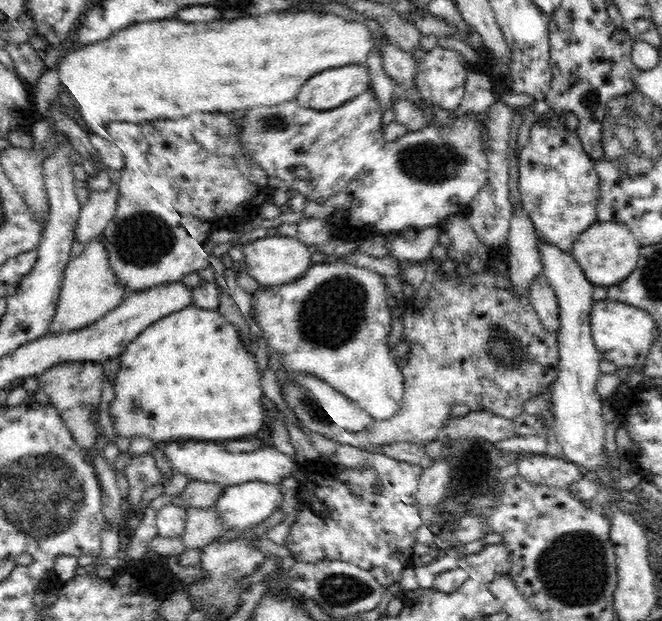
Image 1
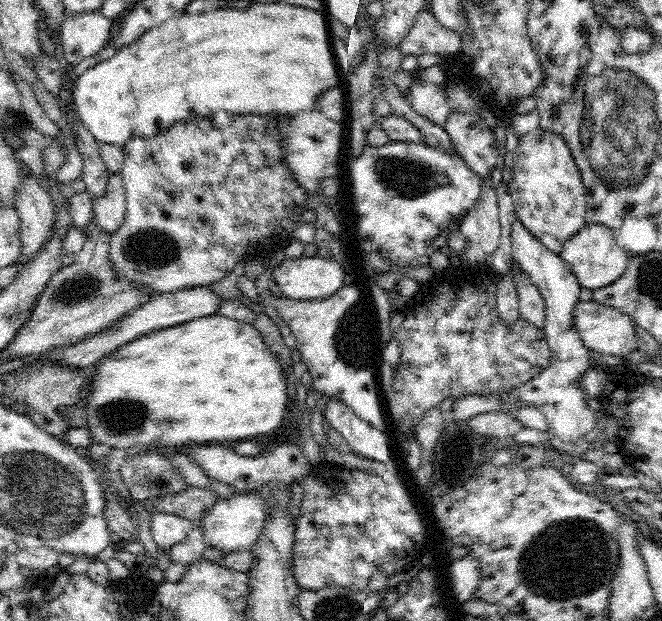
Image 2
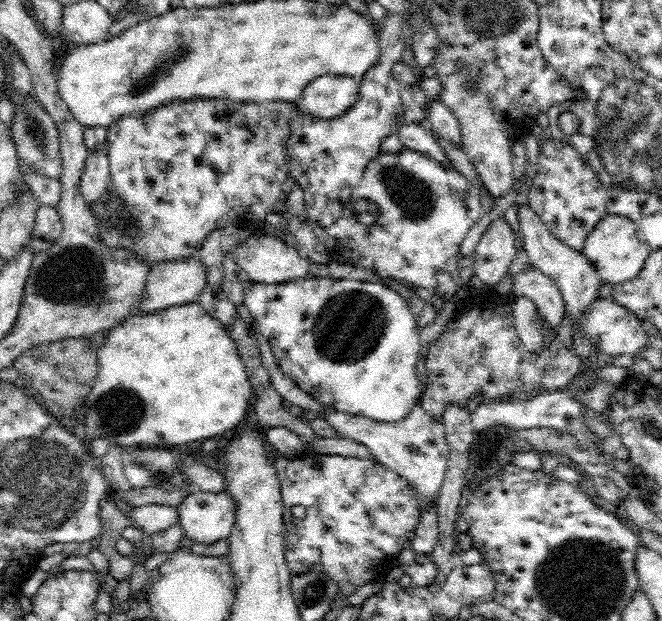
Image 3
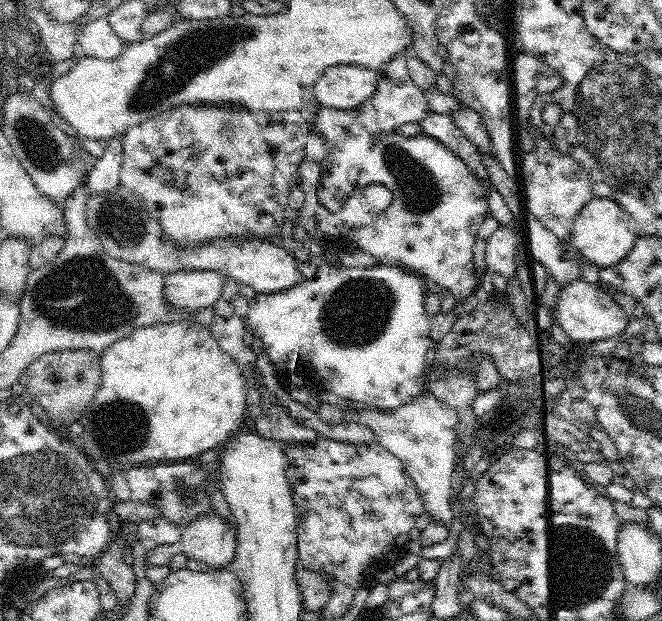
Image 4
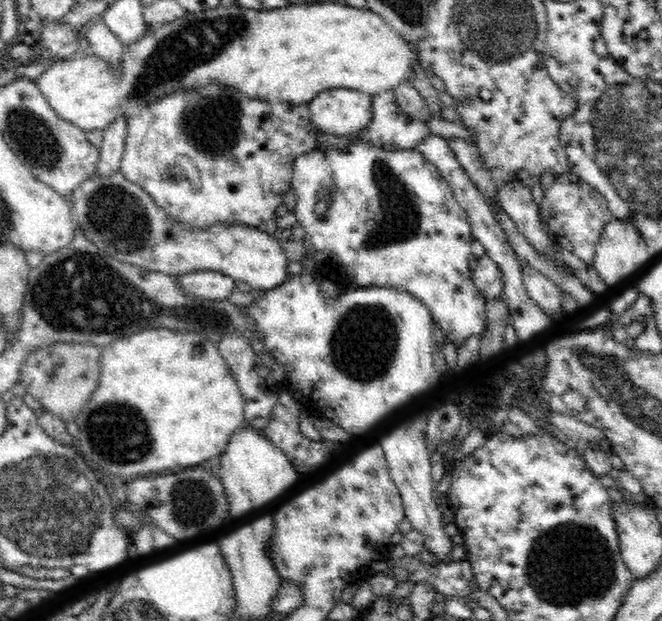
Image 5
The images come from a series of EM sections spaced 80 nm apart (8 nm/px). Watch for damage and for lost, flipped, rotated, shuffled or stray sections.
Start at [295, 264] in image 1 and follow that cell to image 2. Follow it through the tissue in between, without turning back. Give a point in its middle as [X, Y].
[303, 278]

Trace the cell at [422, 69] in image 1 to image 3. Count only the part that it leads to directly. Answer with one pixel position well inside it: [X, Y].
[444, 124]

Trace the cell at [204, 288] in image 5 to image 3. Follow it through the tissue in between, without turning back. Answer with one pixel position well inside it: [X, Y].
[170, 284]

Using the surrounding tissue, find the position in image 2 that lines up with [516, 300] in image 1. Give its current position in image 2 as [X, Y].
[507, 303]

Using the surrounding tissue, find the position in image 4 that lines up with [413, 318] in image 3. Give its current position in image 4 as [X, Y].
[421, 305]

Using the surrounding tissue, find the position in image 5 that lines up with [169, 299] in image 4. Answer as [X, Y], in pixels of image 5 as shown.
[170, 298]

